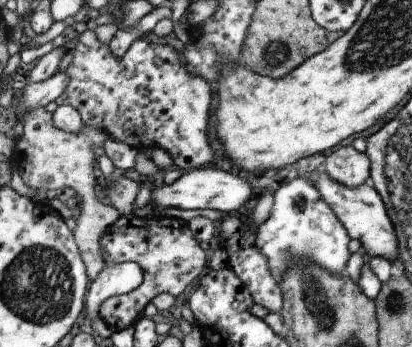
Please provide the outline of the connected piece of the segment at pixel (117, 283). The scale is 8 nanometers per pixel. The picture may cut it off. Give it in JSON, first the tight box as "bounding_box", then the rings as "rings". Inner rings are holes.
{"bounding_box":[85,262,144,320],"rings":[[[121,262],[112,266],[104,265],[97,279],[88,285],[85,307],[87,317],[91,320],[99,318],[100,305],[107,298],[137,289],[144,278],[144,271],[133,269],[129,262]]]}

